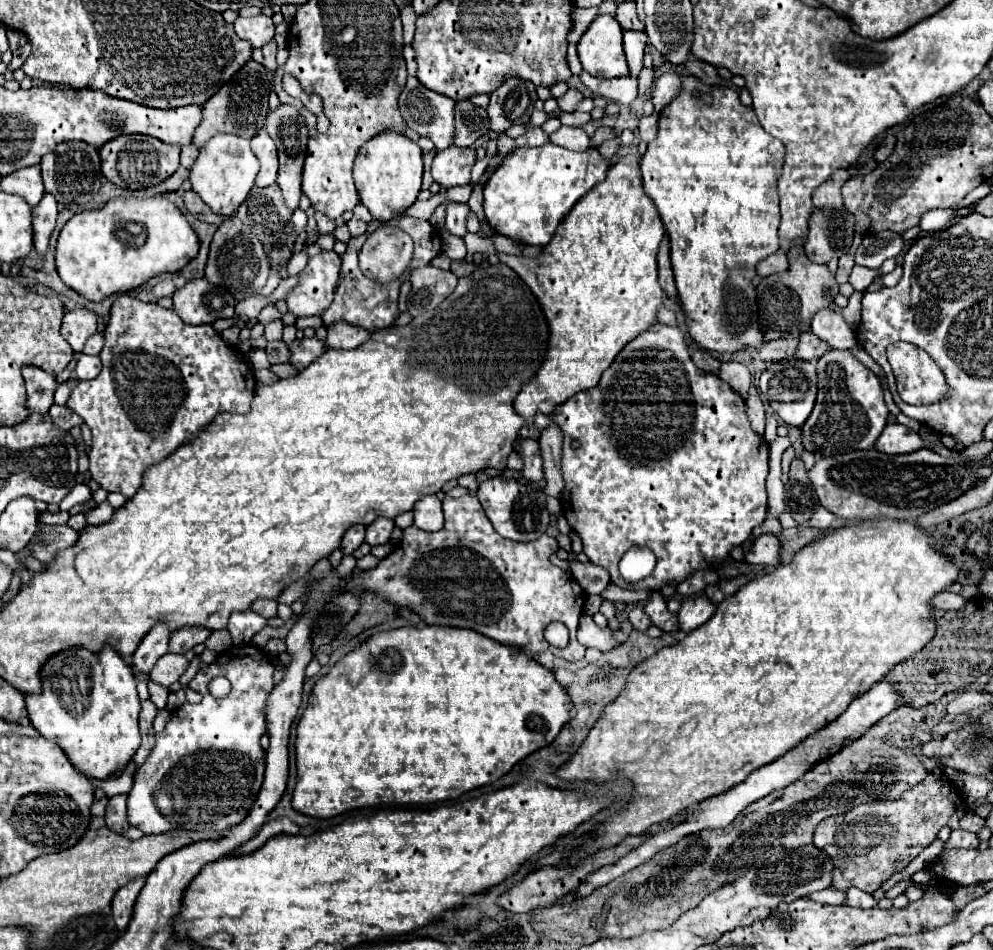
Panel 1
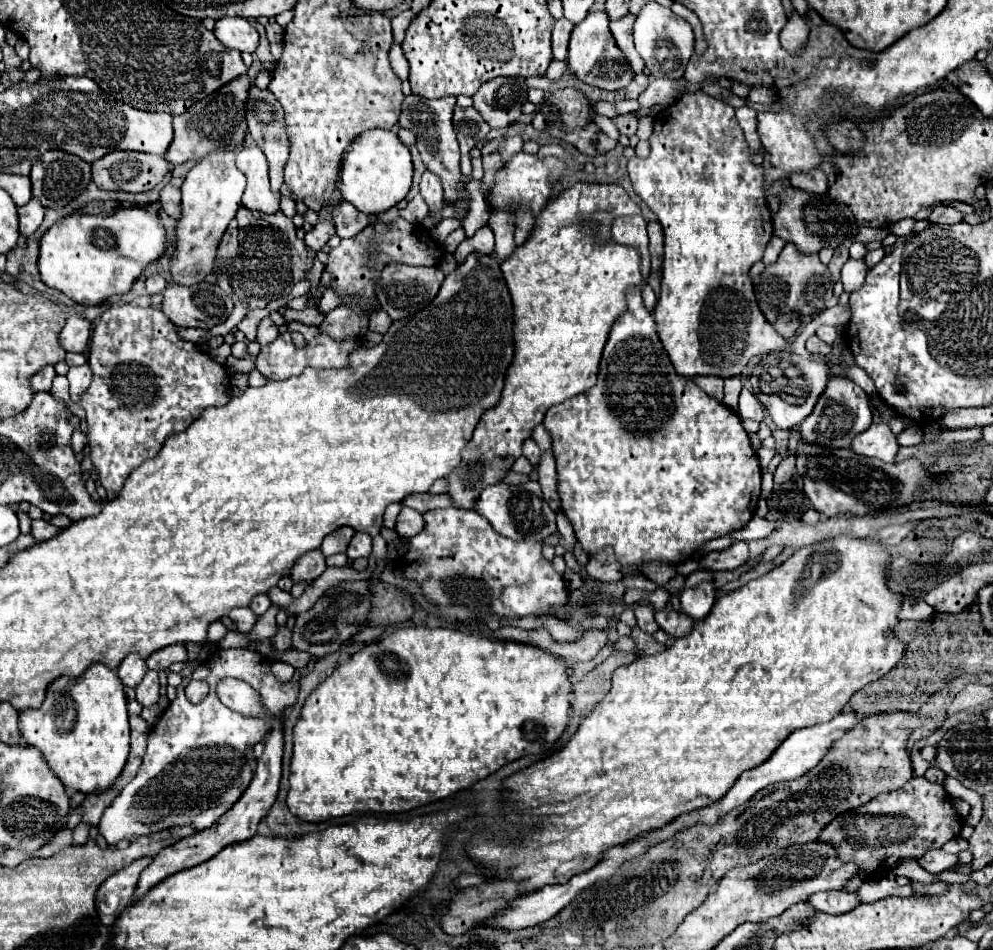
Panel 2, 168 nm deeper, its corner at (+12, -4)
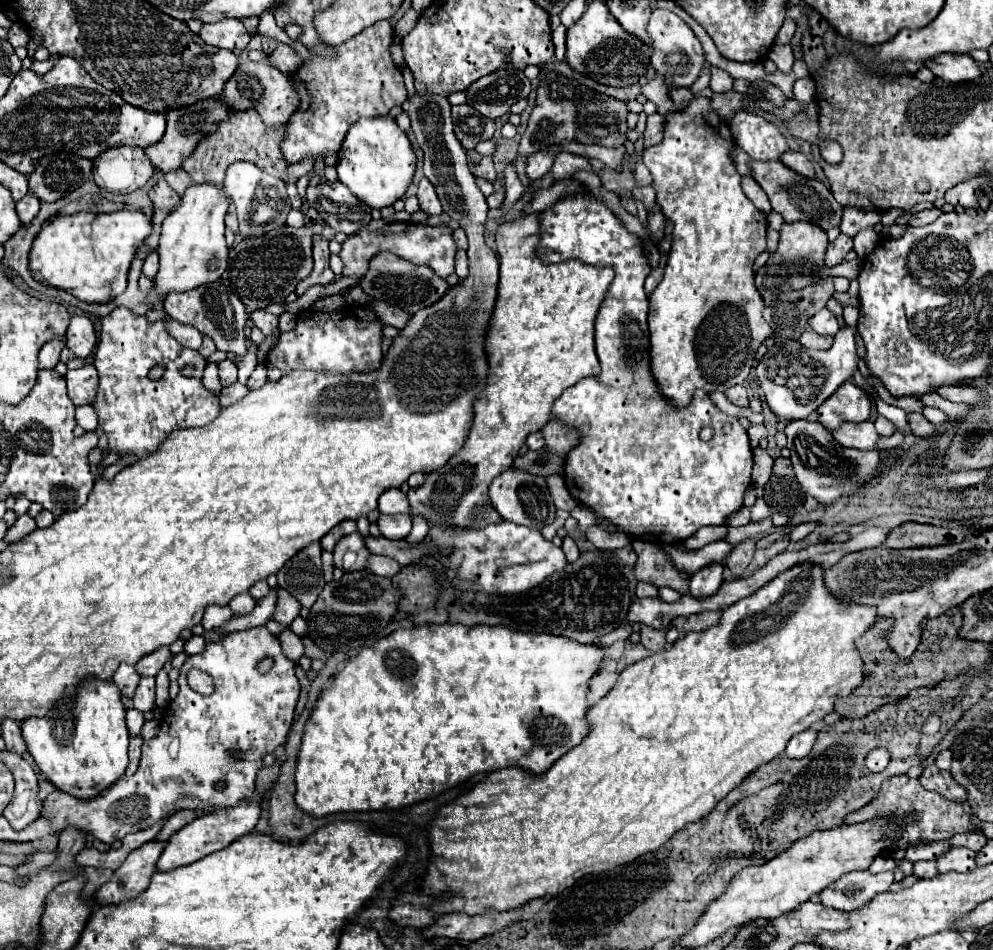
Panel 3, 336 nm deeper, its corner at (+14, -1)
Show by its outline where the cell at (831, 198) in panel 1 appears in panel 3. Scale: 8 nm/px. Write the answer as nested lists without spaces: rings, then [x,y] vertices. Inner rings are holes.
[[[789,150],[789,152],[785,152],[785,154],[781,156],[781,162],[783,162],[785,166],[789,166],[791,170],[795,170],[797,174],[801,174],[801,176],[815,178],[815,170],[813,170],[811,160],[809,160],[805,154],[801,154],[801,152]]]

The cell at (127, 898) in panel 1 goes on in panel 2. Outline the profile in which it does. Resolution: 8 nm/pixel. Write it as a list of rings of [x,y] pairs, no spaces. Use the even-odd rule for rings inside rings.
[[[143,857],[131,863],[127,869],[111,875],[96,893],[96,908],[103,925],[111,927],[117,915],[131,903],[141,871],[151,863],[151,857]]]

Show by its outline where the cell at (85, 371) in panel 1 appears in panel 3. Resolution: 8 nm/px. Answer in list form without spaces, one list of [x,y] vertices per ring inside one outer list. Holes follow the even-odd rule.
[[[85,364],[77,370],[67,370],[65,374],[69,398],[75,406],[91,404],[93,394],[97,394],[97,370],[93,364]]]

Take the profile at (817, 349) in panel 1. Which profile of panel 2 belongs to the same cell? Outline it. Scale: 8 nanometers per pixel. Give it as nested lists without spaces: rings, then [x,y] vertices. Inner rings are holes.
[[[817,335],[809,337],[807,343],[805,343],[805,347],[807,347],[807,351],[813,353],[813,355],[829,355],[829,353],[831,353],[831,345],[827,345],[825,341],[819,341]]]

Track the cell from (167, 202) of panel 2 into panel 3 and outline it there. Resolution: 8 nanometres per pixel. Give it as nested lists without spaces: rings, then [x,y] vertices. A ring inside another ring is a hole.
[[[159,180],[159,182],[153,186],[153,190],[149,192],[149,198],[153,200],[153,206],[155,206],[155,208],[167,210],[167,212],[175,210],[177,204],[179,204],[179,200],[181,200],[179,194],[177,194],[165,180]]]

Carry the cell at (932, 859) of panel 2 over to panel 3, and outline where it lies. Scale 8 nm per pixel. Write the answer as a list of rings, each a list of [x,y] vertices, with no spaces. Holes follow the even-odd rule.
[[[917,862],[913,864],[913,874],[919,878],[935,878],[939,874],[935,862]]]

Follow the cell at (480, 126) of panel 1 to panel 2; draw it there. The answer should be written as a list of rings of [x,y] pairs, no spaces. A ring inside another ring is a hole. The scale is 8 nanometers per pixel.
[[[455,107],[453,125],[463,155],[469,155],[469,151],[483,143],[487,133],[491,131],[491,127],[481,121],[481,115],[473,107]]]

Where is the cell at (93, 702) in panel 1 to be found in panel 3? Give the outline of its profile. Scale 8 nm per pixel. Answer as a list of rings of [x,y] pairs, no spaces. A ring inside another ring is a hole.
[[[85,678],[77,686],[77,694],[61,698],[49,716],[27,718],[21,722],[23,740],[31,752],[37,768],[61,792],[89,800],[99,796],[127,768],[129,730],[125,724],[125,708],[121,704],[121,690],[113,680]]]

